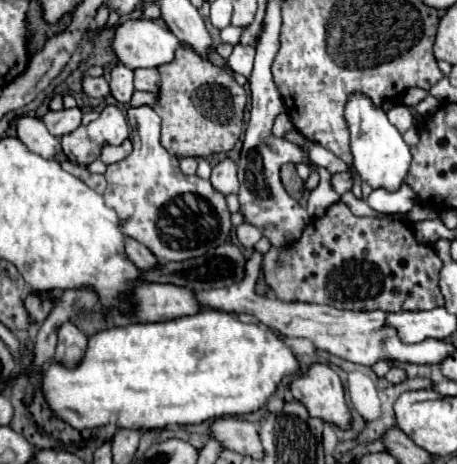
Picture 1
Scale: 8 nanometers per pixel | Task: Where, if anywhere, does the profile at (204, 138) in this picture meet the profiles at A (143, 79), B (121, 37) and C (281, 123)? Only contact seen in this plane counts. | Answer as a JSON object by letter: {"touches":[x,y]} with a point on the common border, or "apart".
{"A":{"touches":[160,81]},"B":{"touches":[172,60]},"C":"apart"}

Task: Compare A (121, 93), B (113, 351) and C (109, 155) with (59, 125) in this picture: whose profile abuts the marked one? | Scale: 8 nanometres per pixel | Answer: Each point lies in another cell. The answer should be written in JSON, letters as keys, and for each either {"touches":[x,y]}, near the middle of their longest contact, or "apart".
{"A":"apart","B":"apart","C":"apart"}

